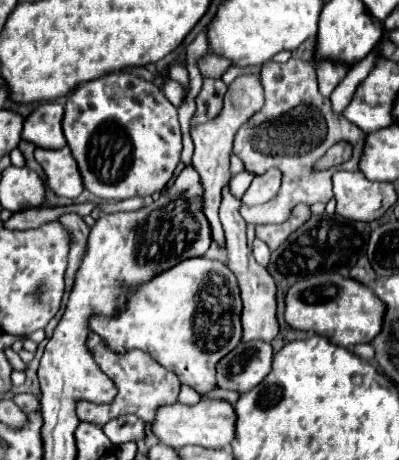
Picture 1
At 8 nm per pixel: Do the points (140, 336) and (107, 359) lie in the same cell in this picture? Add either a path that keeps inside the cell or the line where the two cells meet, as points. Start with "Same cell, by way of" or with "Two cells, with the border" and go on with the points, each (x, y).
Two cells, with the border (93, 333), (99, 334), (106, 340), (107, 345), (111, 349), (118, 352), (140, 349), (150, 354), (153, 359), (156, 359), (165, 368)

